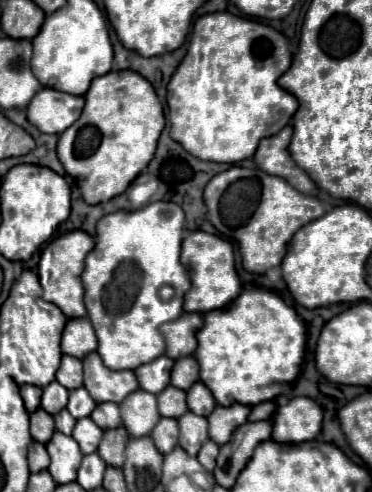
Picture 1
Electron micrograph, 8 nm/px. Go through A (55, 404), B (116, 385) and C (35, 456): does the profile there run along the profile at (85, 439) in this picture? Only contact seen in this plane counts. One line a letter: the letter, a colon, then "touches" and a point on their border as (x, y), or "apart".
A: apart
B: apart
C: apart

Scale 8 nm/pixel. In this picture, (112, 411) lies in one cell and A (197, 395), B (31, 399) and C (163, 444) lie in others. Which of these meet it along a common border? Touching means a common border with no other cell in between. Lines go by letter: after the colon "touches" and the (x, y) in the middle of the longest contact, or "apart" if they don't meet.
A: apart
B: apart
C: apart

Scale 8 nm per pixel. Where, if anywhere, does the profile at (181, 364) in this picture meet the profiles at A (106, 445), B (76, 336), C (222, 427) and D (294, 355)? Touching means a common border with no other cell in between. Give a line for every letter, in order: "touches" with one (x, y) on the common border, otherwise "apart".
A: apart
B: apart
C: apart
D: touches (198, 366)

